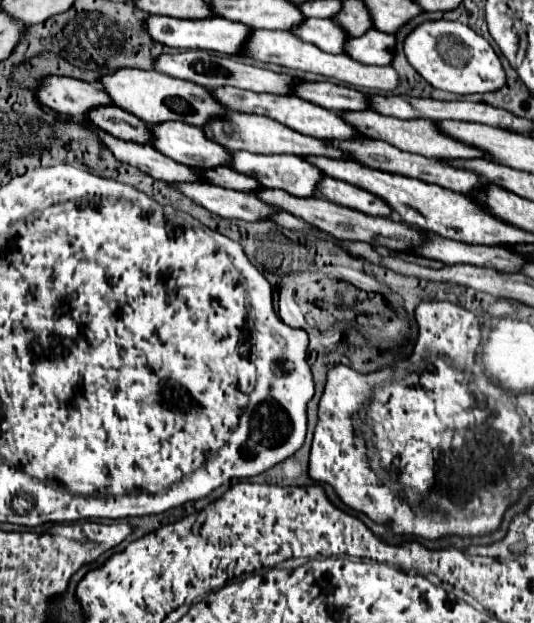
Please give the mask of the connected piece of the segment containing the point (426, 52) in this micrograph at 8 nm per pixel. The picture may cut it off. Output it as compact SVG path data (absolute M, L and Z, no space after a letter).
M423 21L405 37L403 49L413 69L437 89L467 95L497 91L505 85L505 71L493 47L459 21Z

